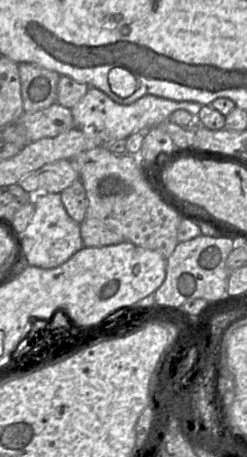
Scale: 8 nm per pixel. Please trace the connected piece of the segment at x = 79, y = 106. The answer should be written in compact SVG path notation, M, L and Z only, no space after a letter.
M89 87L84 97L71 108L74 127L87 135L96 135L103 144L109 145L119 139L127 138L135 132L164 124L176 110L186 110L193 116L198 115L202 105L193 101L176 101L147 94L131 104L120 104L96 87Z

